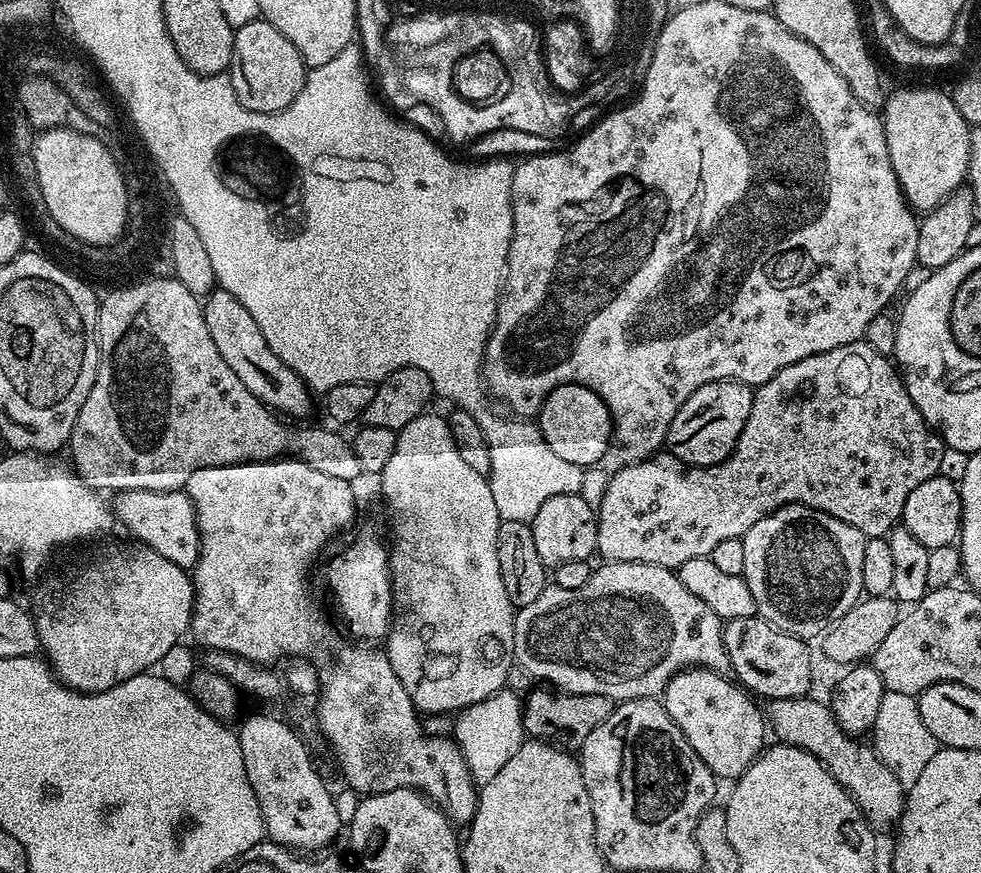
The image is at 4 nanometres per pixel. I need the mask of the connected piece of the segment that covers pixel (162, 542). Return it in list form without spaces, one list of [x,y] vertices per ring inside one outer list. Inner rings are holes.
[[[130,490],[115,493],[114,520],[132,535],[133,541],[154,550],[154,554],[162,554],[162,558],[170,558],[174,566],[195,568],[200,556],[200,531],[196,529],[196,511],[187,491]]]

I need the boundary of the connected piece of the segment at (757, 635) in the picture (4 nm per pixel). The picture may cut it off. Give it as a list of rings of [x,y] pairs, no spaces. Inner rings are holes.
[[[758,614],[734,618],[724,624],[724,645],[731,675],[753,697],[764,696],[765,701],[798,698],[813,691],[812,652],[808,644],[807,639],[783,632]]]

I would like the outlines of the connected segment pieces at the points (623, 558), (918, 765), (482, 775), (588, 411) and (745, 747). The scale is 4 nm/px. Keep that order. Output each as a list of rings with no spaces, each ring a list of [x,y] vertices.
[[[855,340],[846,346],[834,346],[834,350],[810,354],[810,358],[802,358],[802,362],[794,362],[794,366],[778,370],[774,378],[770,378],[753,391],[750,418],[746,418],[746,426],[734,450],[722,462],[714,466],[694,466],[682,462],[667,450],[661,450],[655,456],[639,460],[636,464],[625,463],[624,468],[618,469],[617,472],[613,471],[608,477],[606,494],[602,494],[602,502],[598,505],[596,513],[596,552],[604,555],[603,559],[608,562],[642,562],[678,570],[682,562],[690,562],[690,558],[711,556],[718,542],[726,538],[744,537],[750,526],[754,526],[754,522],[766,518],[771,512],[777,512],[786,504],[804,504],[807,508],[830,514],[838,518],[838,522],[854,526],[854,530],[858,530],[866,538],[887,537],[888,533],[901,523],[906,498],[910,498],[910,493],[920,483],[926,482],[926,478],[934,478],[941,471],[940,463],[944,460],[944,452],[946,453],[945,445],[914,406],[895,363],[889,357],[878,354],[878,350],[874,350],[863,340]]]
[[[885,691],[882,706],[878,706],[878,718],[870,733],[870,743],[876,749],[878,758],[882,758],[882,762],[894,770],[894,778],[898,778],[905,790],[918,782],[922,770],[938,750],[934,734],[930,734],[930,730],[926,730],[926,722],[922,722],[917,697],[889,691]]]
[[[507,690],[495,692],[490,698],[465,708],[455,720],[454,739],[466,760],[472,779],[480,786],[490,782],[490,778],[494,778],[494,774],[498,774],[498,770],[510,762],[512,755],[526,739],[521,697]]]
[[[563,384],[550,390],[538,413],[538,427],[554,454],[583,469],[599,465],[608,452],[608,444],[613,443],[612,415],[602,398],[581,384]]]
[[[686,668],[664,687],[662,703],[678,730],[682,730],[686,742],[694,746],[694,754],[698,754],[698,758],[702,758],[702,762],[706,762],[708,769],[718,778],[724,779],[725,776],[728,782],[735,781],[766,747],[766,716],[761,705],[759,708],[756,705],[759,703],[735,679],[727,675],[712,672],[709,668]]]

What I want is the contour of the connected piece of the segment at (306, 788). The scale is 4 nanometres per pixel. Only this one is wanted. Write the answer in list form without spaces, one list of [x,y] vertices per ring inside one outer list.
[[[264,712],[246,717],[238,727],[238,735],[242,746],[242,766],[246,766],[246,778],[254,790],[254,798],[258,798],[267,839],[304,852],[327,849],[324,847],[339,832],[341,835],[340,812],[332,801],[331,790],[324,785],[319,770],[312,765],[312,756],[302,738],[304,736],[295,727],[292,729],[286,721],[276,716],[267,716]]]

